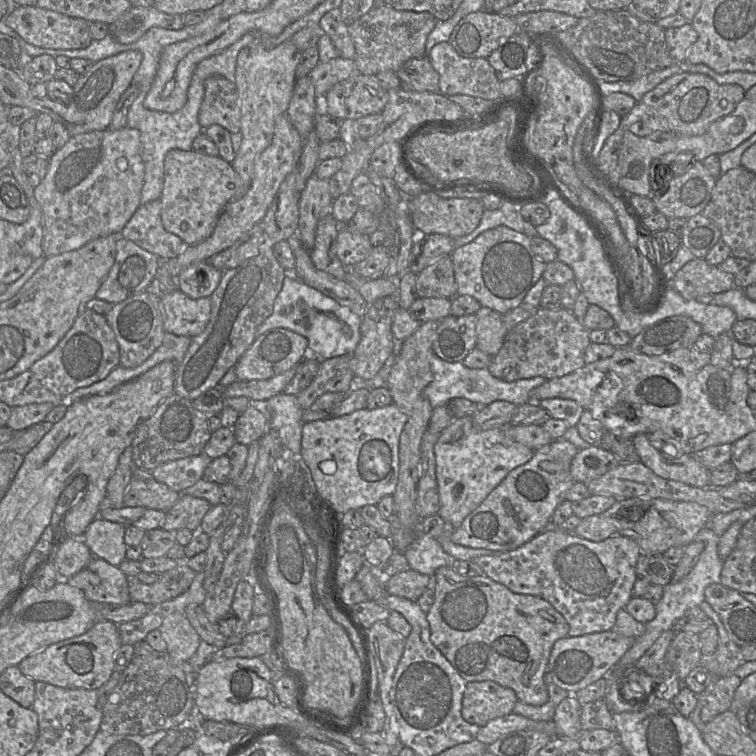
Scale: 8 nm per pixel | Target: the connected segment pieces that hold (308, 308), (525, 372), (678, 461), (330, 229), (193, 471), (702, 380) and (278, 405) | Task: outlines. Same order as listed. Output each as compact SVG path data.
M287 274L274 301L273 313L257 327L255 336L257 338L275 328L288 329L307 339L308 356L323 361L337 356L351 356L361 338L360 326L361 317L350 308Z
M540 307L531 317L507 332L488 370L494 377L506 382L533 377L547 380L562 377L586 364L584 353L591 343L589 331L572 311L563 307L554 310Z
M637 434L632 439L640 462L662 478L679 481L694 487L713 488L710 470L702 465L693 454L677 457L661 452L646 434Z
M332 215L322 218L316 228L315 243L309 251L314 266L340 281L345 281L346 269L335 253L339 224Z
M201 453L160 464L151 473L155 480L167 485L172 490L182 493L203 478L205 468L212 461Z
M709 363L698 371L697 378L709 401L719 410L723 410L730 398L731 369Z
M281 392L252 404L266 416L269 430L277 431L282 446L300 457L304 410L299 406L296 395Z

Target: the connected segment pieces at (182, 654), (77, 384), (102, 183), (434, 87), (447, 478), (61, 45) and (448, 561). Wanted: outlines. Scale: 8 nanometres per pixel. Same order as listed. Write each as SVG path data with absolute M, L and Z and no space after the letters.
M184 613L168 615L159 627L166 642L166 652L174 661L188 661L196 652L201 639Z
M85 308L58 344L30 367L41 384L54 394L65 397L78 388L103 380L119 365L119 346L115 334L105 319Z
M128 126L73 135L49 159L42 181L34 187L34 196L42 211L42 250L46 257L76 250L89 241L110 234L119 234L141 205L145 166L141 155L138 130Z
M429 56L406 61L396 74L400 86L413 91L439 92L439 74L432 66Z
M470 416L454 418L441 432L434 446L436 461L436 479L440 499L439 515L454 528L460 526L463 520L476 509L489 493L495 489L513 469L528 462L534 455L534 450L515 441L510 436L510 427L490 430L478 430L473 425Z
M17 6L6 19L6 25L21 38L37 47L48 49L83 49L89 46L92 36L90 22L83 18L70 17L38 6Z
M425 533L410 544L404 555L410 569L431 577L440 567L452 567L456 560L443 550L436 539Z

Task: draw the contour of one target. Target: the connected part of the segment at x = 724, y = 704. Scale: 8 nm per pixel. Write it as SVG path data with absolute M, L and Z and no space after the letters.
M734 674L715 679L714 685L705 694L700 714L703 723L706 724L717 715L731 709L734 694L741 682L742 679Z

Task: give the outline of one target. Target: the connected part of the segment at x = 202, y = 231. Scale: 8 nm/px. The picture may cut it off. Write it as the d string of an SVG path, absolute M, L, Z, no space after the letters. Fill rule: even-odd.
M171 149L164 159L164 185L160 197L162 225L177 235L185 246L207 239L226 204L234 199L241 178L220 155L209 156L194 150Z

